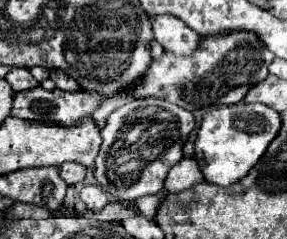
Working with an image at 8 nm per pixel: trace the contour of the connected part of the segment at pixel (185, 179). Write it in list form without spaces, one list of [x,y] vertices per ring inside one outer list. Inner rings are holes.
[[[187,157],[183,161],[179,161],[171,171],[169,175],[165,177],[165,191],[167,193],[179,193],[183,189],[189,189],[193,187],[195,183],[201,181],[201,171],[197,169],[197,163]]]

